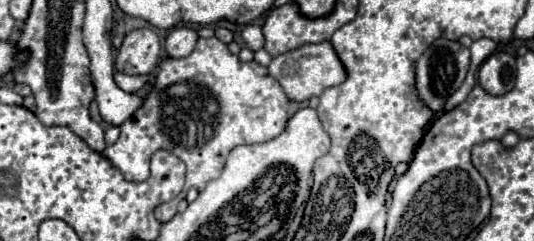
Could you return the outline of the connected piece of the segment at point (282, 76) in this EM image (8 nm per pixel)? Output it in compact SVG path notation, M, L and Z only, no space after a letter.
M329 42L305 44L297 50L291 50L291 52L285 52L281 56L273 58L269 64L269 74L281 84L287 98L295 100L295 102L305 102L313 96L319 96L325 88L337 86L347 78L347 72Z

